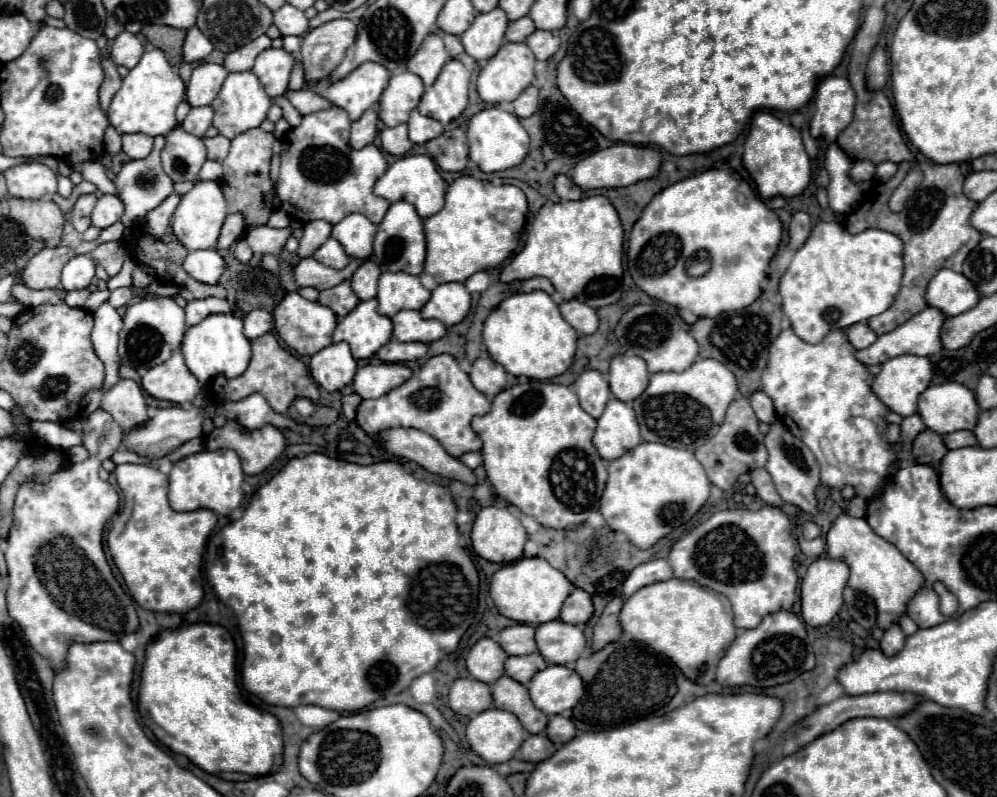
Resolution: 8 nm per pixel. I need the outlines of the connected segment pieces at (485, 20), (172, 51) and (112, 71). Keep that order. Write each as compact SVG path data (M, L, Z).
M495 7L489 13L479 13L471 27L459 37L465 51L477 59L477 61L487 61L491 59L497 49L503 43L505 27L507 27L507 15L499 7Z
M145 25L141 33L147 37L151 45L161 49L171 65L183 63L183 41L185 31L177 31L173 27L161 27L161 25Z
M101 57L101 67L103 67L103 71L105 71L105 81L103 81L101 91L99 91L99 101L101 101L101 107L107 109L109 103L111 103L111 99L113 99L113 95L115 95L115 93L119 91L119 87L121 87L121 77L119 77L119 73L117 73L117 65L111 63L111 59Z

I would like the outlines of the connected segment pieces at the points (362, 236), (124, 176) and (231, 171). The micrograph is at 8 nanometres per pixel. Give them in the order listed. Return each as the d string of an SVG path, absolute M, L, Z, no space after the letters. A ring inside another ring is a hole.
M353 213L347 215L341 223L333 225L331 237L335 237L349 257L369 259L373 255L373 235L377 233L377 225L373 225L365 215Z
M163 135L155 137L153 151L145 159L129 161L127 165L123 165L119 175L113 179L117 189L119 189L119 199L125 205L125 213L123 213L123 219L121 219L121 223L125 223L125 227L131 227L131 225L143 221L143 217L151 209L155 209L165 197L169 197L173 193L173 181L169 179L169 175L165 175L165 171L161 167L161 159L159 159L159 151L161 151L163 145L165 145L165 137Z
M263 129L245 131L231 141L229 155L223 161L221 189L227 199L227 213L241 213L245 217L245 227L265 225L275 209L275 205L273 205L275 189L273 189L273 183L269 177L273 141L275 141L273 133L265 133Z

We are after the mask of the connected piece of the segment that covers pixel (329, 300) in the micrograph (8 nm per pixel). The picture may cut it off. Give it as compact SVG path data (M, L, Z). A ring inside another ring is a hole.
M341 283L337 287L319 291L317 303L333 309L337 313L337 317L345 317L349 311L353 311L353 307L359 303L357 295L353 295L353 289L349 283Z

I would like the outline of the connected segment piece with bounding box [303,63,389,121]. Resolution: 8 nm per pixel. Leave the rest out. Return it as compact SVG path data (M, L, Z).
M363 63L353 69L343 79L321 79L313 83L305 83L303 89L317 93L327 99L331 105L341 107L349 113L351 121L357 121L369 107L373 107L381 91L387 87L389 71L379 63Z

